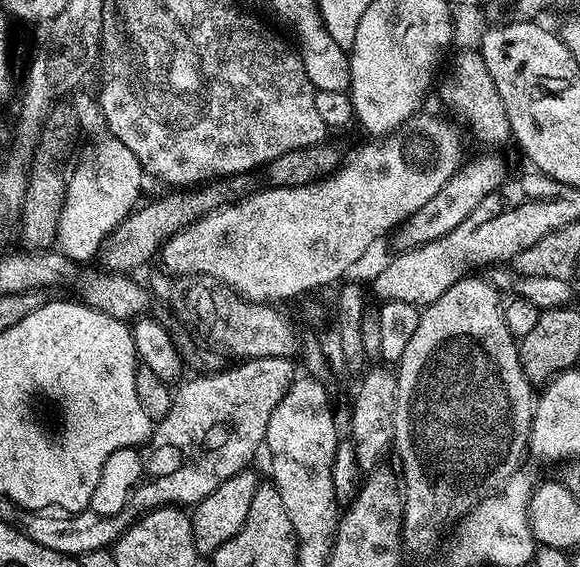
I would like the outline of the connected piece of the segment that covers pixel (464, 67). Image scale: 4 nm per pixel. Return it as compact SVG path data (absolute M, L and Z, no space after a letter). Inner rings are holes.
M481 50L462 51L455 57L442 83L442 103L464 126L470 127L480 142L502 143L511 138L504 101L500 101L500 93L496 93L496 81L492 81L492 73L488 73L488 65L484 65Z

